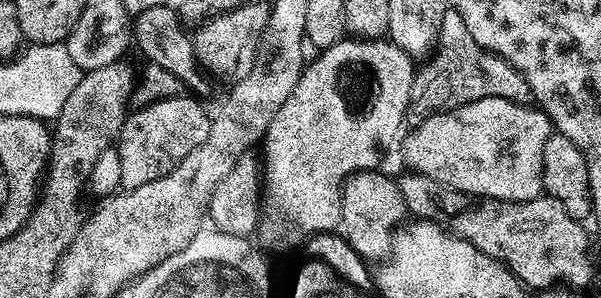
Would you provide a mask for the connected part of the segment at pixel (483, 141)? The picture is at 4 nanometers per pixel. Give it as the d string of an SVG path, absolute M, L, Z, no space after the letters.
M486 97L470 101L453 111L438 111L419 120L420 124L403 140L404 159L413 172L429 180L437 179L456 191L465 191L472 197L501 199L502 201L534 201L544 191L542 153L546 141L554 134L552 121L539 106L515 103L502 97Z

